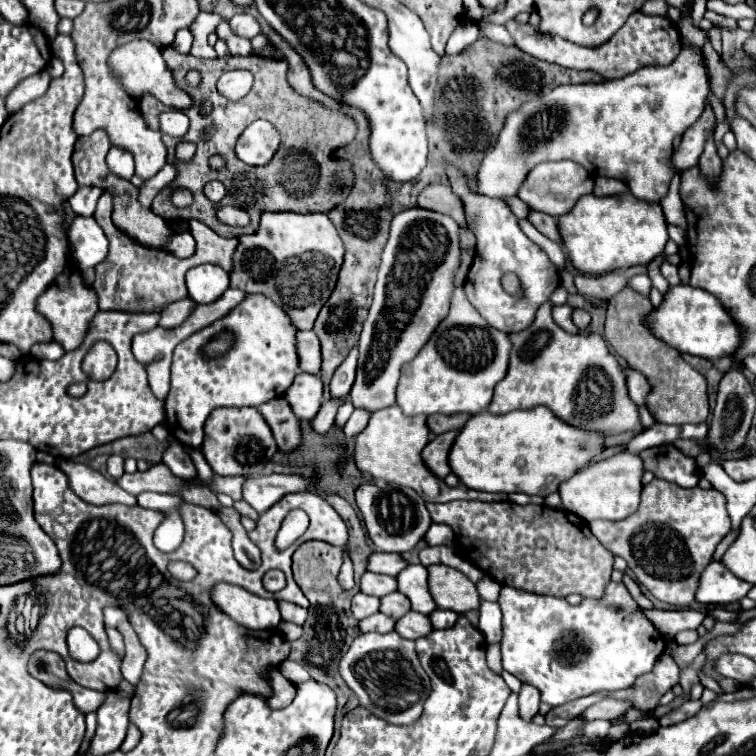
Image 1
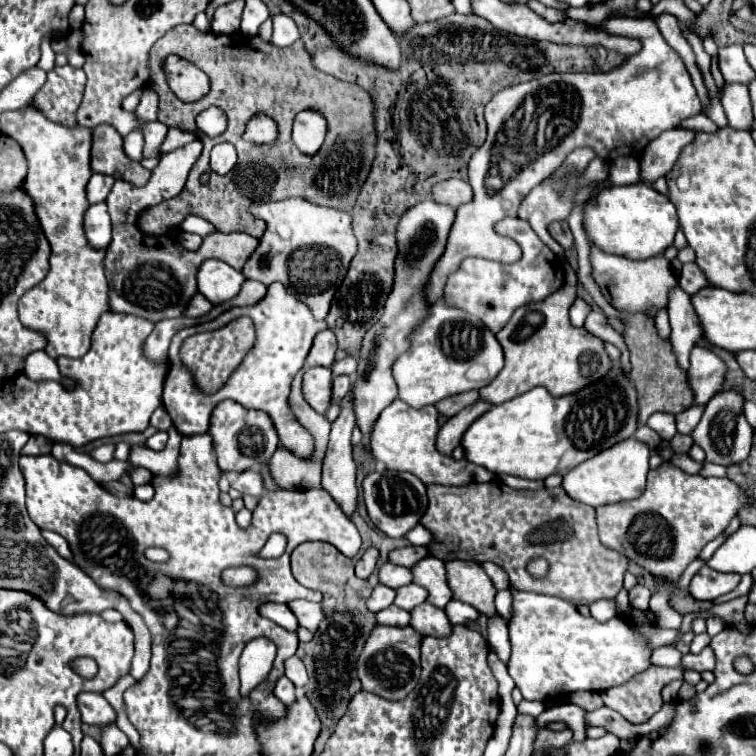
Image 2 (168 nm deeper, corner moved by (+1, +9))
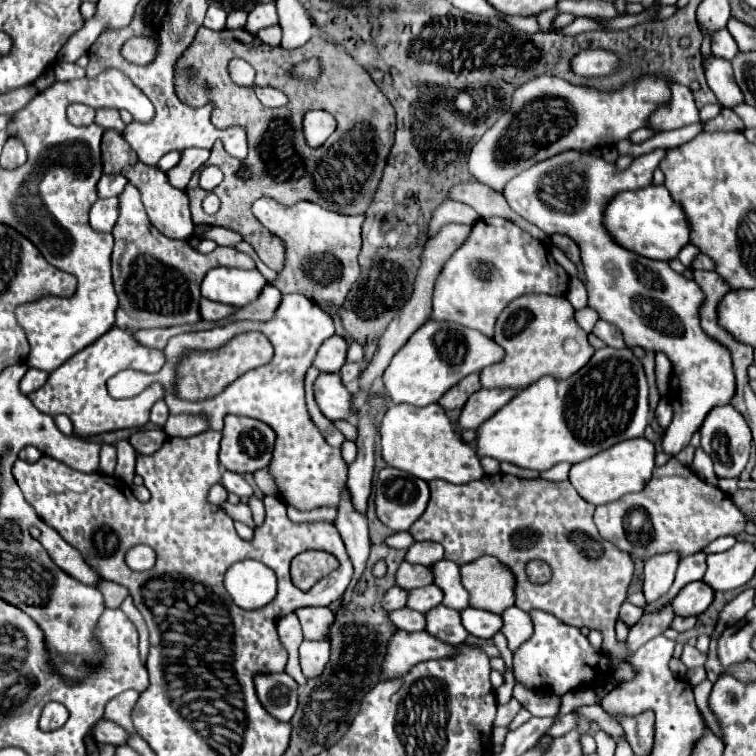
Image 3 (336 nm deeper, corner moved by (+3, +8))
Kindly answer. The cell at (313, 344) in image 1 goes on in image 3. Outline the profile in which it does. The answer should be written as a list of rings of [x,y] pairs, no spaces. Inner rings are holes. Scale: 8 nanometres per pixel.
[[[335,334],[321,344],[313,366],[317,366],[321,372],[339,372],[341,366],[345,364],[345,356],[347,356],[347,342],[345,338]]]

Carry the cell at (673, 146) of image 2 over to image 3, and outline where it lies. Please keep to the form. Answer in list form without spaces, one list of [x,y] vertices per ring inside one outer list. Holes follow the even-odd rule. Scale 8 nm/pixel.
[[[565,150],[549,160],[541,160],[515,176],[505,186],[505,200],[519,216],[523,216],[527,222],[535,224],[545,234],[565,234],[573,238],[581,250],[581,262],[585,270],[587,280],[587,292],[589,292],[589,306],[599,312],[601,320],[615,324],[625,338],[627,348],[645,348],[651,352],[665,352],[665,356],[673,364],[673,376],[671,376],[671,388],[669,388],[669,402],[673,406],[673,420],[667,426],[665,438],[663,438],[663,450],[667,454],[677,454],[683,450],[691,436],[701,428],[705,416],[715,406],[725,406],[735,392],[735,376],[733,376],[733,362],[729,356],[729,350],[715,338],[703,332],[699,324],[699,310],[705,302],[703,290],[697,286],[695,280],[687,280],[685,276],[673,272],[667,262],[651,260],[645,256],[639,256],[623,246],[619,246],[609,232],[605,232],[603,224],[603,212],[607,204],[625,190],[639,190],[641,186],[649,186],[653,180],[653,170],[663,160],[665,150],[653,150],[649,154],[637,156],[629,168],[619,170],[615,164],[605,162],[601,156],[595,156],[593,152],[581,152],[581,150]]]

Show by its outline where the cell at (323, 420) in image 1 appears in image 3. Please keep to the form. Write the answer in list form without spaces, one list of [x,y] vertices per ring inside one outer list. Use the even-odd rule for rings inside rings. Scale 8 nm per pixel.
[[[345,362],[345,366],[341,368],[339,376],[341,376],[343,384],[349,386],[351,382],[355,382],[359,378],[359,372],[361,372],[361,364],[359,362]]]

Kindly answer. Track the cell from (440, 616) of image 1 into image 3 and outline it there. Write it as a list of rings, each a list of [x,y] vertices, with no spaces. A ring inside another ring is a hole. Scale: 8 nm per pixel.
[[[467,608],[465,612],[461,612],[463,618],[463,626],[469,634],[477,636],[477,638],[493,638],[501,626],[503,626],[503,618],[499,614],[487,612],[487,610],[477,610],[477,608]]]

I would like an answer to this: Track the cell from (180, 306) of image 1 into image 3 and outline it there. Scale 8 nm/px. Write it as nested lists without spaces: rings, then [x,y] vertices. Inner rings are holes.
[[[201,298],[199,312],[201,312],[201,318],[203,318],[203,320],[217,322],[217,320],[223,320],[223,318],[235,314],[237,308],[235,308],[235,306],[227,306],[227,304],[219,304],[219,302],[211,302],[211,300],[207,300],[207,298]]]

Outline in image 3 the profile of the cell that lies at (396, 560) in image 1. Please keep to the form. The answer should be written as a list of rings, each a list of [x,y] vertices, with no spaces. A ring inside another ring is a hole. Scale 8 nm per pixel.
[[[415,542],[407,552],[405,560],[411,564],[433,566],[435,562],[443,560],[443,546],[439,542]]]

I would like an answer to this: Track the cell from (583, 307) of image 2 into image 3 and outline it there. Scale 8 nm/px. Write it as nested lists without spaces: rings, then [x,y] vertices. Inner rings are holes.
[[[583,308],[583,310],[577,310],[577,312],[575,312],[575,318],[577,318],[579,326],[589,334],[589,332],[593,330],[595,322],[599,320],[599,314],[597,314],[593,308]]]

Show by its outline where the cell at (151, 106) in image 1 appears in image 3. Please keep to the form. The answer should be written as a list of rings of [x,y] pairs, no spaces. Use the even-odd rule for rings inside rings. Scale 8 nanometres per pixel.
[[[199,28],[191,48],[187,48],[185,56],[181,56],[181,60],[177,62],[175,76],[177,96],[181,96],[185,104],[215,104],[211,120],[217,128],[245,128],[249,140],[247,164],[253,168],[255,174],[249,182],[237,178],[235,170],[241,166],[241,162],[229,156],[223,148],[223,142],[219,140],[213,146],[207,164],[215,164],[225,172],[225,180],[213,190],[221,198],[221,208],[215,216],[207,216],[203,212],[201,202],[207,192],[199,186],[199,176],[195,174],[187,186],[191,216],[195,224],[223,226],[239,232],[245,242],[253,246],[265,266],[281,272],[281,268],[285,266],[285,246],[253,216],[251,204],[257,198],[269,196],[283,206],[293,206],[301,200],[307,200],[339,214],[365,214],[367,206],[373,200],[373,194],[377,192],[377,184],[381,182],[383,168],[395,140],[397,124],[395,108],[389,98],[379,90],[369,72],[365,72],[365,68],[361,68],[349,54],[339,50],[335,44],[323,40],[321,36],[313,36],[305,46],[295,48],[293,52],[281,46],[267,46],[257,36],[245,30],[213,32],[209,28]],[[313,54],[323,58],[323,76],[317,82],[291,78],[289,70],[293,68],[293,64],[307,60]],[[233,58],[243,58],[255,68],[255,86],[277,86],[289,96],[289,104],[285,108],[265,108],[257,100],[253,88],[237,86],[227,72],[227,64]],[[203,82],[211,84],[211,92],[205,92]],[[309,110],[327,110],[337,120],[337,130],[319,148],[309,148],[303,136],[303,116]]]

